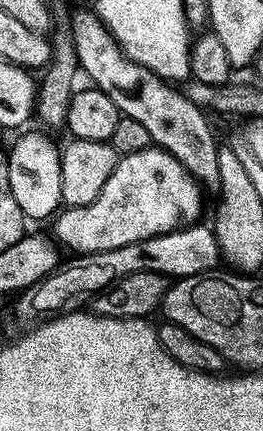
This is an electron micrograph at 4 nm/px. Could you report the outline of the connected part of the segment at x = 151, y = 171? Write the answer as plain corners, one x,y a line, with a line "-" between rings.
151,147
123,153
116,171
104,183
104,191
92,203
63,208
53,218
52,237
63,250
110,253
197,222
202,213
202,193
203,186
168,151

